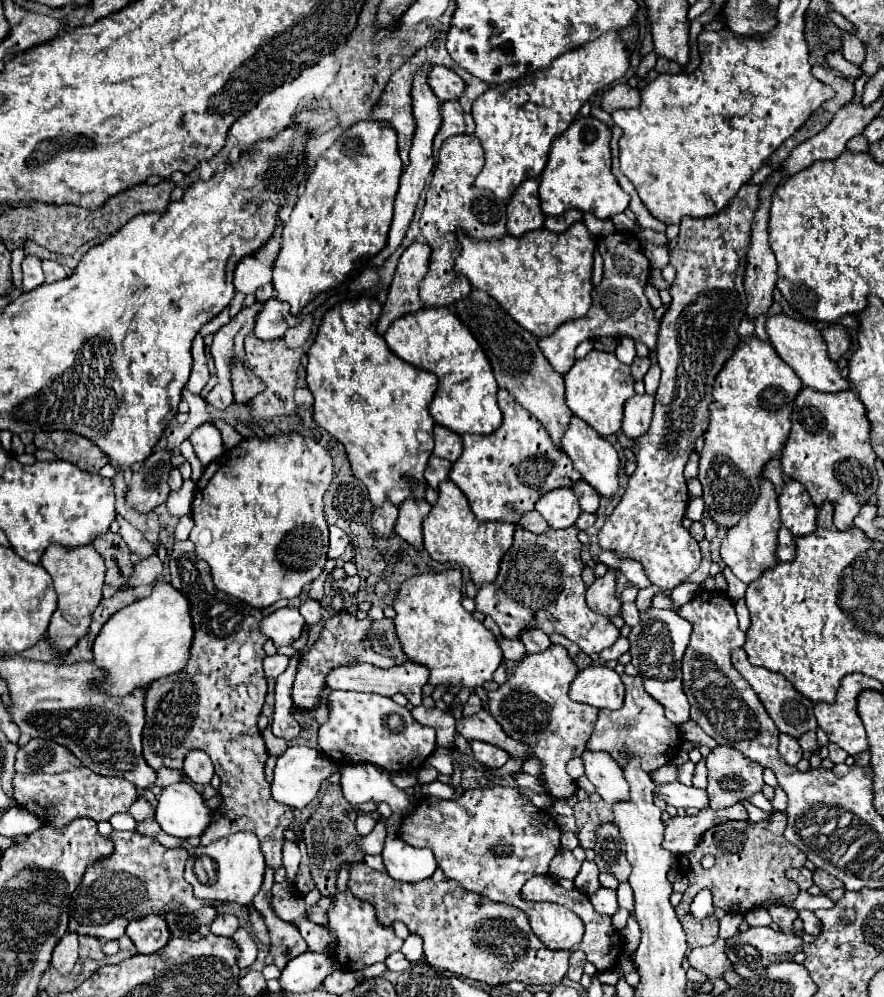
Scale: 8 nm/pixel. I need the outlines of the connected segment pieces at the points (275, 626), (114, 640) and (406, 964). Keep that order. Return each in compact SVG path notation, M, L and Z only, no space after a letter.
M284 607L274 611L262 621L262 633L274 641L274 645L292 645L304 631L306 621L296 607Z
M158 581L150 597L138 599L132 605L114 613L94 641L94 659L104 673L104 679L92 681L92 687L110 697L126 697L138 687L146 687L160 677L180 671L190 657L192 619L188 601L170 583Z
M392 953L388 959L386 959L386 965L390 971L396 971L396 973L402 973L406 969L410 969L410 961L406 961L406 957L402 957L402 953Z

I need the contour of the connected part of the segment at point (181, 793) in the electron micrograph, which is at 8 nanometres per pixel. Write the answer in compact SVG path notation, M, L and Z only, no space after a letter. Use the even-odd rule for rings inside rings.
M190 783L164 787L156 805L158 825L174 837L200 837L212 821L212 809Z

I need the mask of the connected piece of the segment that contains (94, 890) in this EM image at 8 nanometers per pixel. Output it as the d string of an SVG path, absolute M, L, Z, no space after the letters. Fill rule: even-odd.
M114 831L114 855L96 861L86 869L82 883L72 893L70 925L68 929L78 935L92 935L98 939L120 939L130 921L160 915L166 917L170 909L188 907L192 911L208 905L192 895L190 885L184 881L184 865L190 857L184 847L168 849L154 837L136 831Z

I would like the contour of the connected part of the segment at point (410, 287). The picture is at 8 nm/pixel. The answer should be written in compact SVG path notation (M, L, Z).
M412 243L402 253L394 281L390 285L388 301L384 303L384 309L376 327L378 335L386 335L388 327L396 319L422 309L418 287L420 287L422 277L428 271L428 257L430 257L430 247L426 243Z

